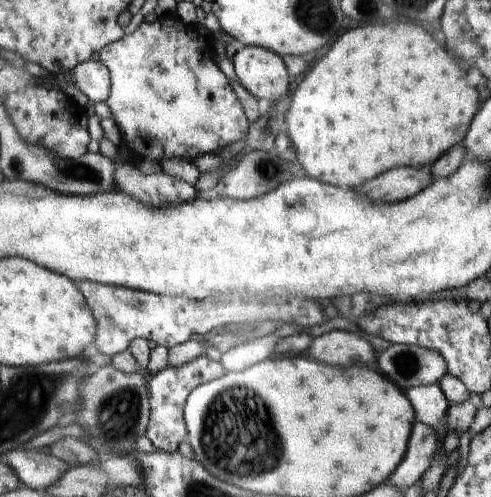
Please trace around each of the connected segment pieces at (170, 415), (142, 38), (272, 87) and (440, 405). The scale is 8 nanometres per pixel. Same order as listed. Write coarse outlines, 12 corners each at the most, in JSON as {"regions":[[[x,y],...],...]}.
{"regions":[[[198,356],[148,381],[146,437],[164,452],[187,441],[183,406],[201,384],[224,376]],[[144,22],[98,59],[139,160],[220,154],[249,120],[215,48]],[[241,46],[232,60],[239,83],[272,103],[288,92],[283,57]],[[438,383],[404,392],[415,420],[432,426],[440,445],[451,404]]]}

